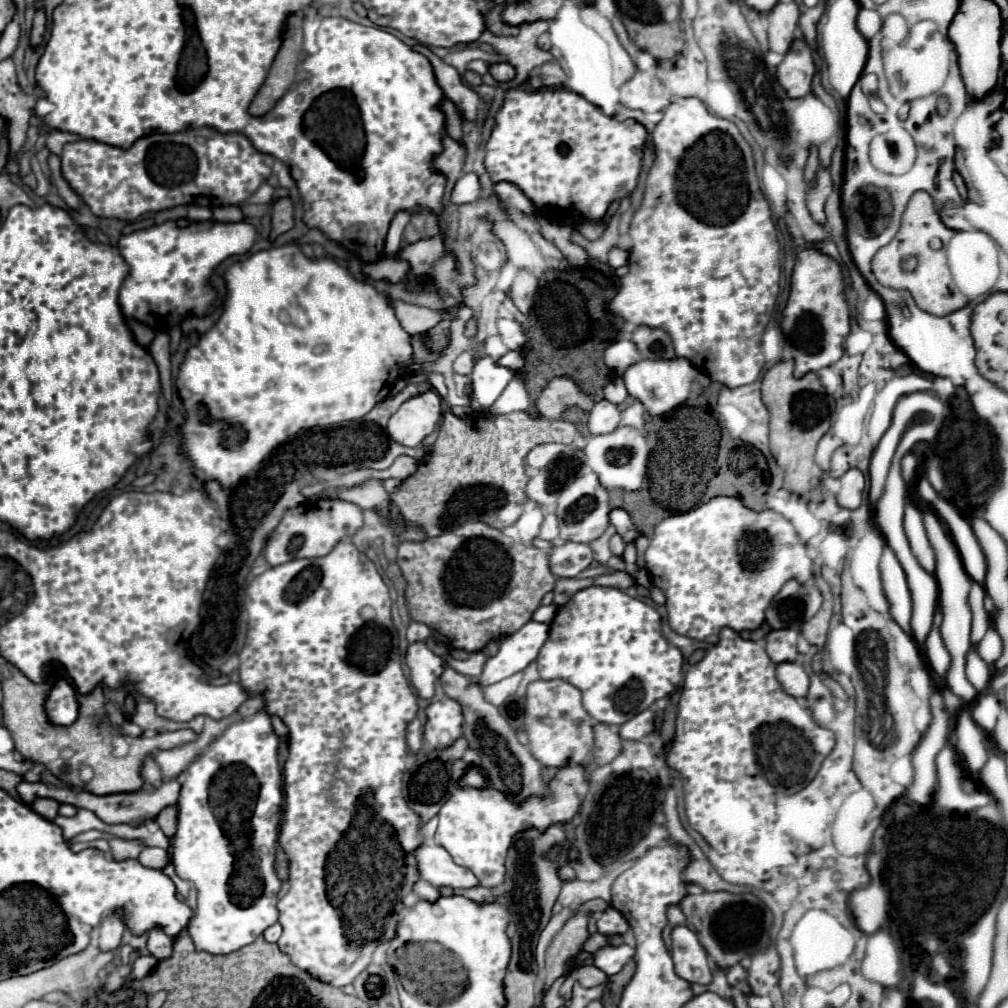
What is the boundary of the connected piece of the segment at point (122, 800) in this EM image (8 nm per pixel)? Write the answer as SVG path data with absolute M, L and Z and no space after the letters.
M21 781L19 787L17 787L17 793L19 797L23 799L23 803L31 805L35 799L39 797L51 797L55 799L57 803L69 803L69 805L75 805L75 807L83 807L83 809L89 809L93 811L101 821L105 823L131 823L131 825L139 825L141 821L145 819L155 819L157 813L167 807L167 805L175 805L177 803L177 797L179 797L179 789L181 785L177 781L163 781L161 787L155 787L155 789L139 789L135 793L117 793L117 795L93 795L89 791L75 791L73 787L53 787L53 785L47 785L47 783L29 783L29 781Z

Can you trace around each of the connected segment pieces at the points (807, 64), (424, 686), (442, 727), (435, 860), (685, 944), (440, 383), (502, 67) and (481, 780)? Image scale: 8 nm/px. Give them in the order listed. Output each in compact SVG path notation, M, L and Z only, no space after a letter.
M795 39L789 53L777 67L777 81L787 91L791 99L799 99L811 93L811 79L815 73L815 63L811 49L805 41Z
M411 643L407 649L407 667L411 669L411 683L421 699L431 699L435 683L447 667L445 659L435 655L425 643Z
M449 697L441 699L437 703L431 703L425 713L427 713L427 723L423 741L427 751L447 749L455 743L455 739L461 737L463 715L461 715L461 705L457 701Z
M423 843L413 851L417 865L419 865L419 875L421 879L429 881L435 887L453 887L453 889L467 889L477 885L477 877L467 869L457 863L453 863L453 857L449 851L443 847L437 847L435 843Z
M677 925L671 931L671 943L671 955L677 975L689 983L707 985L711 981L711 967L697 935L693 935L689 927Z
M441 373L431 374L428 378L428 382L443 399L447 397L447 385L445 385L445 377L443 377Z
M495 63L489 67L489 73L493 75L495 81L511 81L515 77L515 69L509 63Z
M469 767L469 769L463 773L463 777L459 779L459 785L461 785L461 787L477 787L477 789L481 789L481 787L487 787L489 781L487 781L487 777L481 773L479 767Z

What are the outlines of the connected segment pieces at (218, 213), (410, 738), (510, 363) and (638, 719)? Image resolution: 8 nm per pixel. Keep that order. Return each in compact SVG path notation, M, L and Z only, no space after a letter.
M233 205L233 207L215 207L212 218L215 221L241 221L243 213L237 205Z
M413 719L407 727L407 747L409 747L409 753L415 755L419 753L423 741L421 741L421 733L423 733L423 727L421 727L421 721L419 719Z
M509 351L507 355L503 355L503 357L499 359L499 365L509 367L511 371L519 371L519 369L523 367L523 357L521 357L521 353L517 353L517 351Z
M645 709L643 713L629 719L629 723L623 723L619 729L621 739L643 739L647 733L653 731L653 711Z

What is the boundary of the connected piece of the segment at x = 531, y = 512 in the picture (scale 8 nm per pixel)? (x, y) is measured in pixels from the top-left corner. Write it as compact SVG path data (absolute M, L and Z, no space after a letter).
M529 505L513 529L517 533L517 539L521 543L531 543L531 539L539 535L541 521L543 521L543 509L539 505Z

